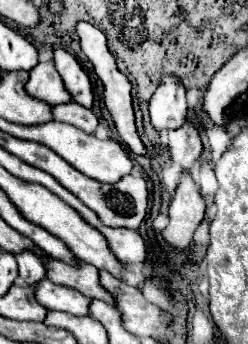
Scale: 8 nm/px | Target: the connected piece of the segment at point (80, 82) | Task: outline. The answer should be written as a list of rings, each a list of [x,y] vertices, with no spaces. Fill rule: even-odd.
[[[54,50],[54,64],[72,100],[84,108],[92,108],[92,102],[94,102],[92,84],[86,72],[82,70],[82,66],[76,62],[76,58],[66,50]]]

